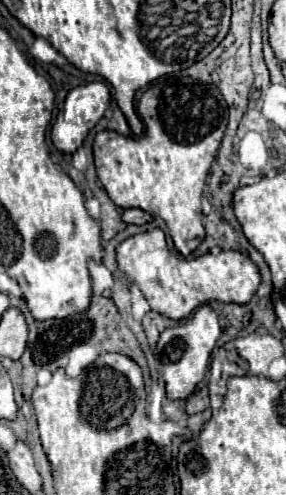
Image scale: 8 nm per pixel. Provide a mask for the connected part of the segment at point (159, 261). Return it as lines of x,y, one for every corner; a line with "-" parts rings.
162,229
128,237
118,245
116,261
120,271
144,293
152,311
174,321
186,319
196,307
208,301
246,305
260,285
260,271
250,257
238,251
220,251
218,255
206,253
196,258
183,258
168,249

